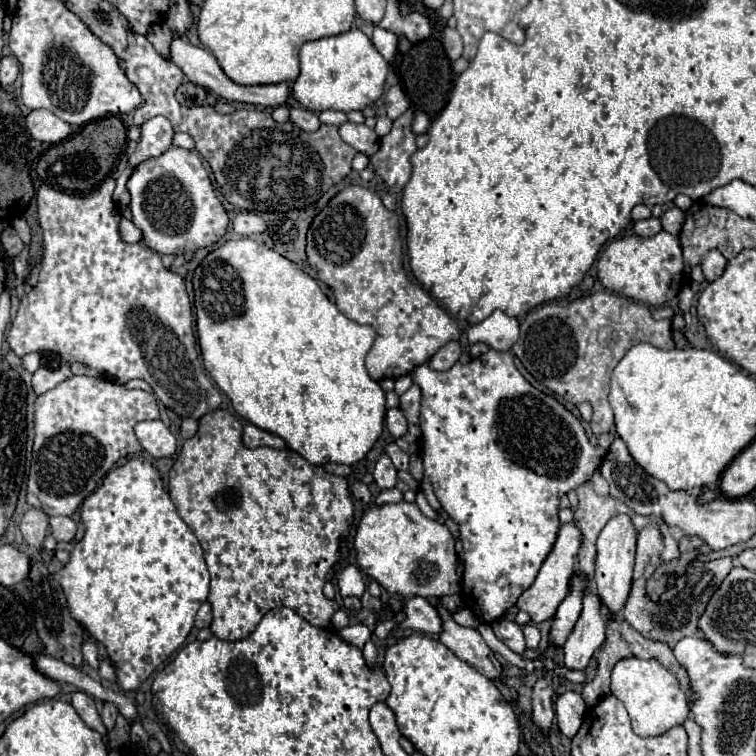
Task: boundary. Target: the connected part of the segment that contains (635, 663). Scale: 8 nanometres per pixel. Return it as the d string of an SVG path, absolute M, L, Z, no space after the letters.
M624 658L612 670L612 694L622 700L638 736L660 736L674 726L682 726L688 718L690 706L686 694L680 690L678 678L660 662Z

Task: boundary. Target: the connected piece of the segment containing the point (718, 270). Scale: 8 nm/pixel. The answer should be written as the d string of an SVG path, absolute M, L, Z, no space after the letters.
M710 250L706 254L706 258L702 260L702 272L704 272L708 282L718 280L722 276L724 268L726 268L726 258L718 250Z

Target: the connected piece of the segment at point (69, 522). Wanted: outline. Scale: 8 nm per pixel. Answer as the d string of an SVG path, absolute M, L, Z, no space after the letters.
M54 516L50 518L50 528L56 540L64 540L70 542L76 536L76 522L68 516Z

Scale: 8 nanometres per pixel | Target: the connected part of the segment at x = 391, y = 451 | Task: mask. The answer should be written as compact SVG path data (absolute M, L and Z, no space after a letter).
M388 444L388 446L386 446L386 452L388 452L390 460L394 462L394 466L396 466L398 470L406 470L406 468L408 468L408 460L410 460L410 456L408 456L406 452L402 452L396 444Z

